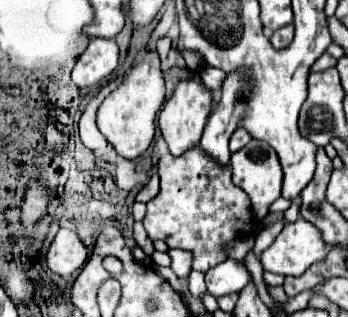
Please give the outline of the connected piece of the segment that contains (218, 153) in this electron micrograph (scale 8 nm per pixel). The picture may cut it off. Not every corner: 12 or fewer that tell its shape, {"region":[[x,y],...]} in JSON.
{"region":[[230,73],[200,149],[230,165],[228,139],[244,113],[242,81]]}

